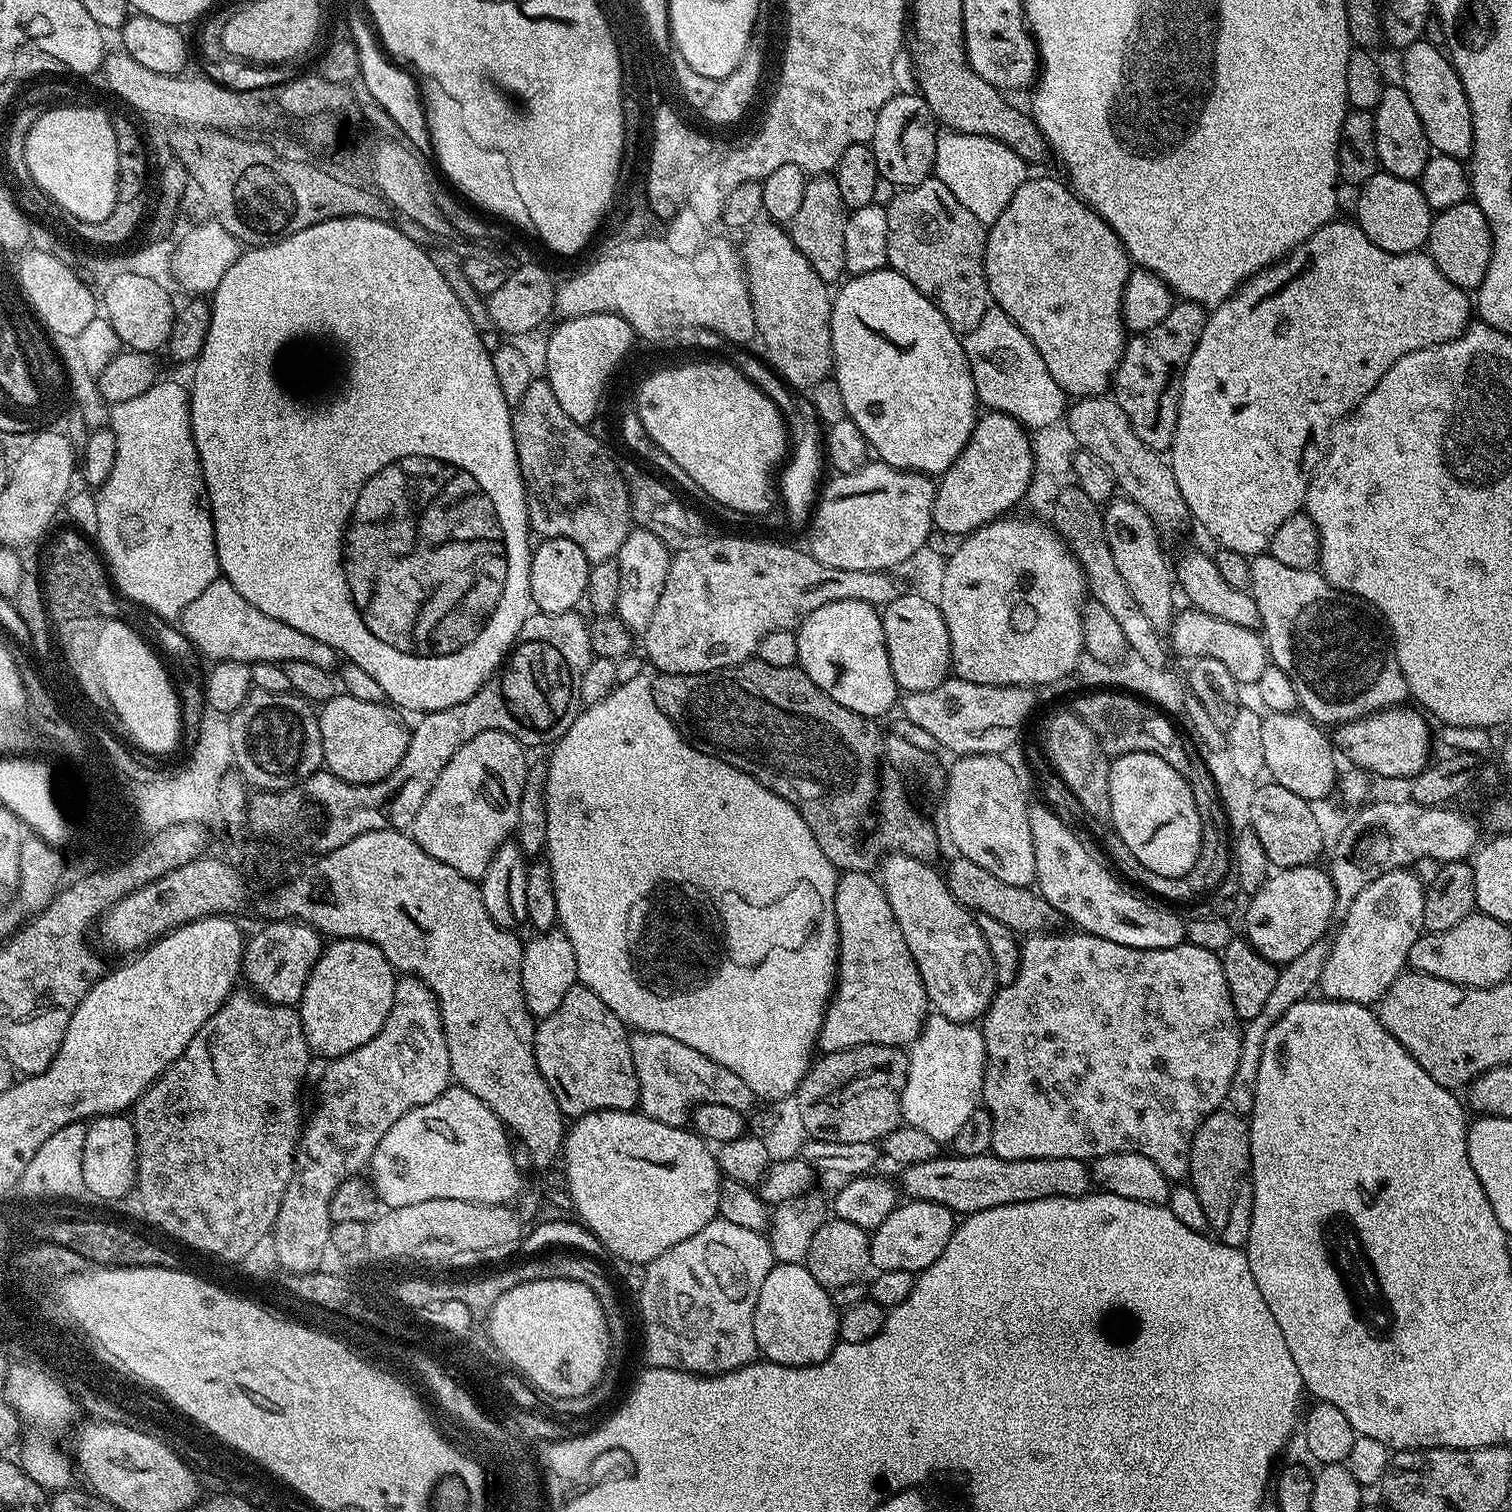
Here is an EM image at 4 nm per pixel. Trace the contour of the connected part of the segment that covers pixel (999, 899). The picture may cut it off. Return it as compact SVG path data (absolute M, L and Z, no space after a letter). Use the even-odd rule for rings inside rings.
M956 854L948 864L946 879L950 894L969 912L990 918L998 918L1002 926L1006 926L1017 934L1039 934L1051 932L1059 929L1062 924L1062 917L1046 898L1041 896L1039 891L1031 887L1019 888L1010 886L1010 882L1001 882L999 878L994 878L990 870L982 870L982 866L977 866L975 862L970 862L970 858Z

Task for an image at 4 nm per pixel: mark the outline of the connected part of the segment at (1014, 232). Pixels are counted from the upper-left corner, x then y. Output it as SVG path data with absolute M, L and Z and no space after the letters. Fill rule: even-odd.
M1040 176L1037 180L1028 178L1024 184L1018 187L1001 217L987 229L988 241L984 251L984 277L988 283L988 295L991 303L1006 314L1010 314L1010 318L1022 330L1022 334L1026 334L1026 338L1030 338L1030 342L1034 342L1038 354L1042 354L1042 362L1046 362L1046 370L1050 370L1054 382L1058 382L1058 386L1062 386L1064 393L1072 398L1103 396L1113 387L1116 367L1120 364L1124 353L1126 329L1122 314L1122 298L1126 290L1128 276L1134 265L1132 259L1128 257L1123 242L1118 238L1118 234L1114 234L1111 226L1089 204L1085 204L1063 179L1061 180L1051 180L1048 176Z

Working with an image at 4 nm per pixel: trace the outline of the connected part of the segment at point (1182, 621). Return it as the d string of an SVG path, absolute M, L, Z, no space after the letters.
M1189 607L1188 612L1182 611L1175 617L1172 623L1170 640L1172 644L1187 658L1199 658L1209 656L1214 662L1222 662L1230 674L1234 674L1236 683L1241 686L1254 686L1258 678L1262 678L1262 670L1270 662L1268 645L1264 643L1264 637L1255 628L1238 626L1235 622L1226 622L1217 616L1211 616L1205 612L1199 612L1197 608Z

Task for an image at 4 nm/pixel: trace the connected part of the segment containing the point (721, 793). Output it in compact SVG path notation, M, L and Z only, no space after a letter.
M644 670L634 678L630 678L630 682L617 684L616 689L610 695L602 698L602 702L587 705L581 710L578 718L574 718L570 730L566 730L566 734L562 734L562 738L556 741L551 752L552 757L547 757L546 760L548 777L544 787L546 794L546 842L548 843L546 862L552 867L554 898L558 898L559 927L566 934L566 938L570 938L570 942L574 946L577 981L583 987L594 990L594 994L598 994L598 998L602 998L602 1002L606 1002L606 1006L610 1006L610 1010L614 1010L616 1017L629 1029L638 1032L653 1032L654 1034L670 1034L670 1038L678 1038L678 1042L682 1042L685 1046L691 1046L693 1050L698 1050L698 1054L718 1062L718 1066L726 1066L726 1070L734 1070L734 1074L738 1074L738 1078L742 1078L742 1082L746 1082L746 1086L750 1086L753 1097L760 1099L761 1096L764 1102L795 1097L796 1089L799 1088L800 1083L804 1080L804 1075L808 1073L808 1069L814 1063L812 1051L815 1053L818 1048L820 1027L828 1010L828 1001L831 1000L836 986L836 966L840 958L838 922L834 914L834 894L836 893L838 869L832 865L830 858L826 858L826 854L822 854L822 850L818 850L818 842L814 842L814 834L810 834L810 826L806 826L802 814L798 814L798 810L794 810L794 806L790 806L790 802L786 802L786 798L774 794L774 790L762 786L762 782L758 782L750 774L730 766L730 762L722 762L722 758L714 758L710 754L699 752L672 725L670 718L666 718L666 714L662 714L662 710L658 710L652 697L652 676Z

